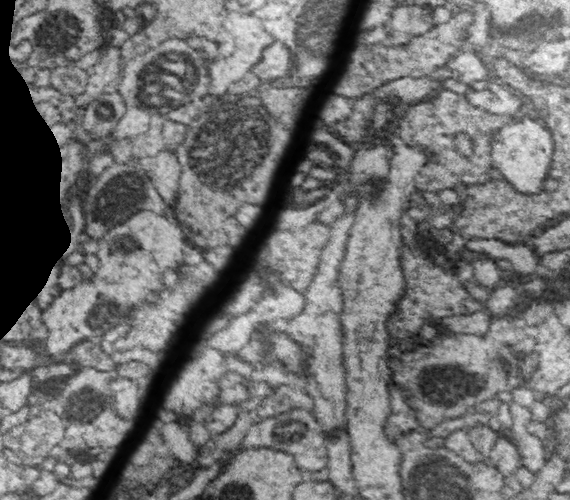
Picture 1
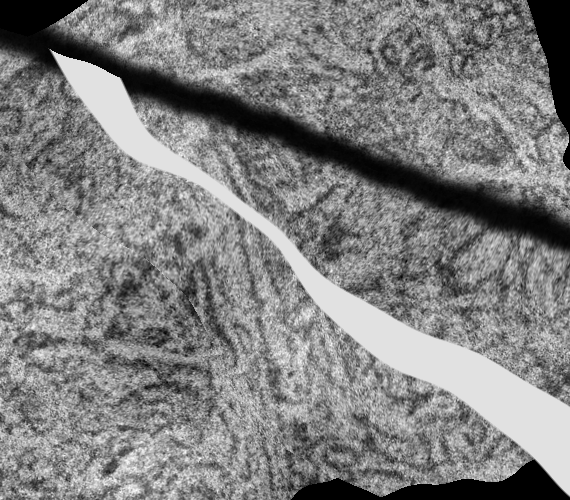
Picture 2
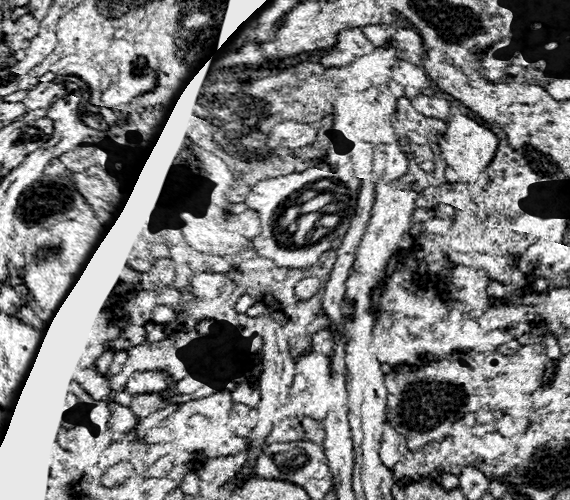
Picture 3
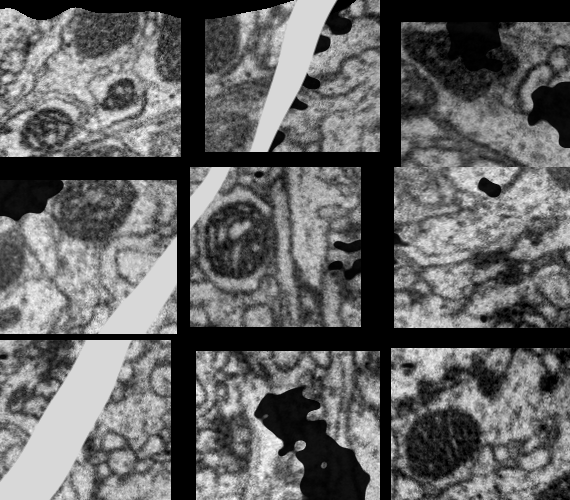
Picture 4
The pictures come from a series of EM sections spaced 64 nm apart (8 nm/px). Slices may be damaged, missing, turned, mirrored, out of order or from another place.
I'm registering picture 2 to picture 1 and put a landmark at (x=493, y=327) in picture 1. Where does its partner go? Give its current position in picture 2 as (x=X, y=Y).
(x=97, y=364)

